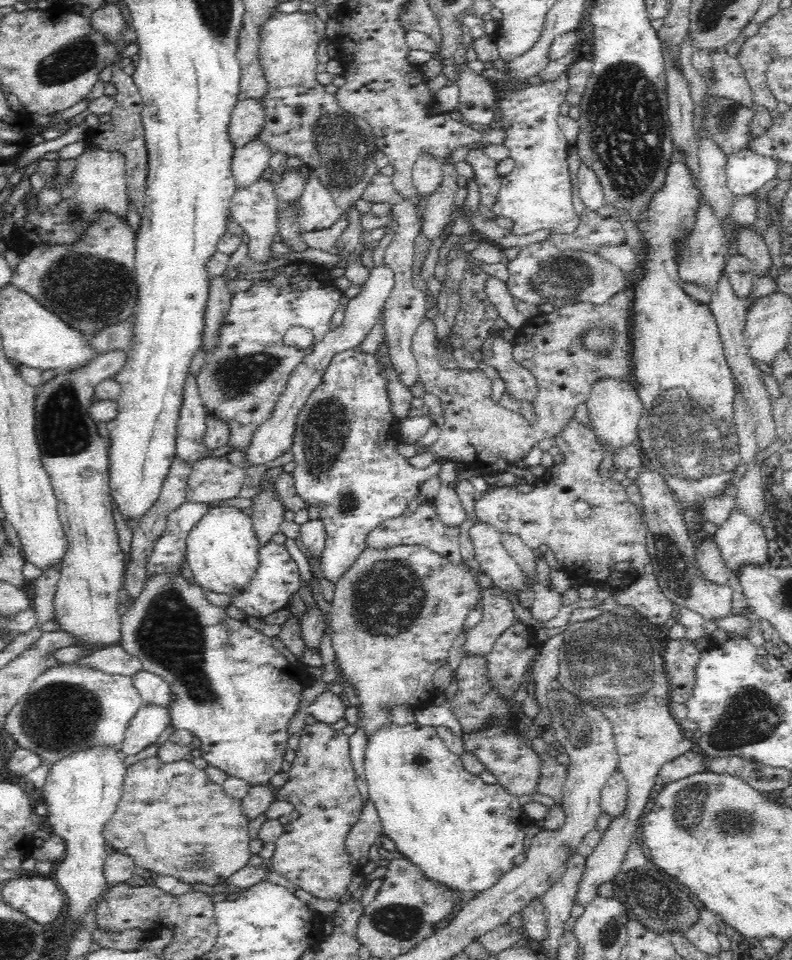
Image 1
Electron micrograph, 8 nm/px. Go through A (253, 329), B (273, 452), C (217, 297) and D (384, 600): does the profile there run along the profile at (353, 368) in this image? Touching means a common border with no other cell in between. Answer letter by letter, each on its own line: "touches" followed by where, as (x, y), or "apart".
A: apart
B: touches (314, 388)
C: apart
D: touches (349, 565)

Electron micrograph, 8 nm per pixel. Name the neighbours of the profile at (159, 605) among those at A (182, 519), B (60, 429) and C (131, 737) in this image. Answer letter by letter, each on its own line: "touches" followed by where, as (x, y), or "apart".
A: touches (164, 575)
B: touches (120, 631)
C: touches (169, 716)

